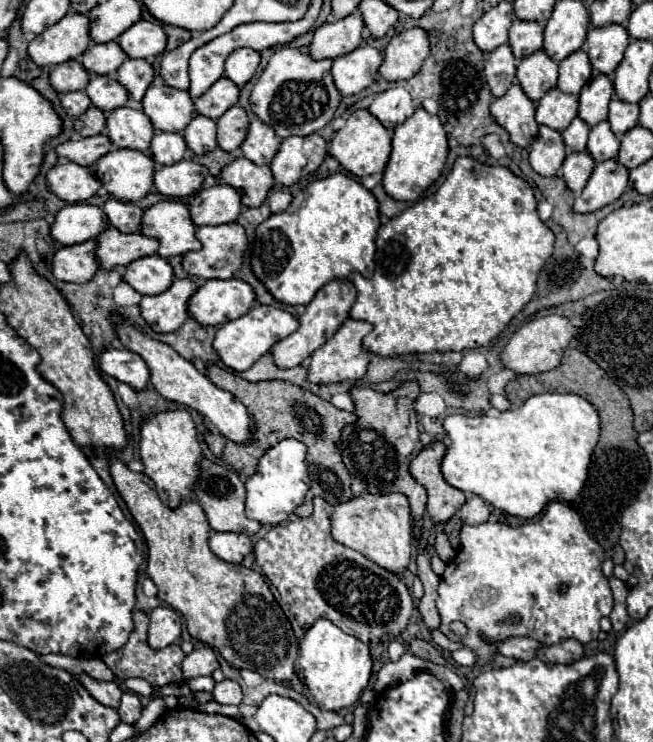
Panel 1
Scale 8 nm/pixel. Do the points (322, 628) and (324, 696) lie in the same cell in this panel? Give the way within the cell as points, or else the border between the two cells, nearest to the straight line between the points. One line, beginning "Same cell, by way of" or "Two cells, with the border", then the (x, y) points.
Same cell, by way of (330, 630), (329, 677), (323, 690)

